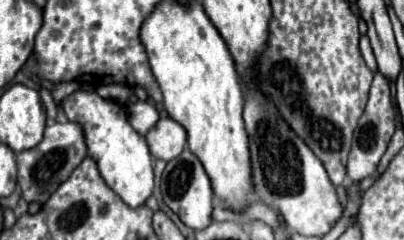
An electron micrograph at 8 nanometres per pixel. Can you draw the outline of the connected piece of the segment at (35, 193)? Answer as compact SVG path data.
M68 120L64 124L54 122L54 124L46 126L44 140L38 146L16 154L18 186L22 192L22 198L26 202L46 204L48 198L52 196L52 192L56 192L56 188L72 174L72 170L82 162L84 156L86 156L86 142L84 142L82 126L78 122Z

